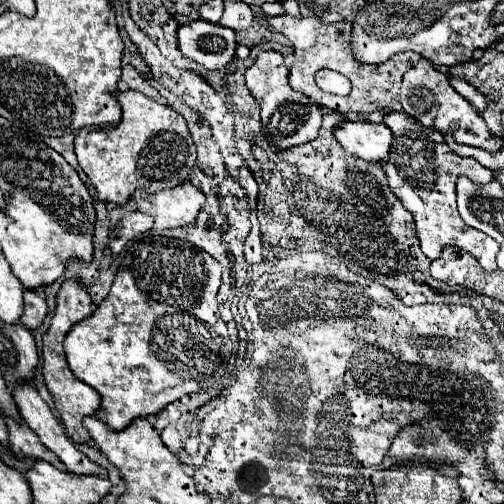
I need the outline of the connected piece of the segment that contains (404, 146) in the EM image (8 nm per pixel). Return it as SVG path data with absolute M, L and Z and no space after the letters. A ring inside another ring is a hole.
M390 111L386 117L384 117L384 123L392 129L394 133L394 143L392 143L392 149L390 149L390 159L388 163L384 165L386 169L386 175L388 175L388 185L392 189L392 193L400 199L400 203L412 213L414 221L416 221L416 231L418 231L418 239L420 239L420 247L422 247L422 253L428 257L428 259L438 259L440 253L444 251L444 247L448 245L454 245L454 247L460 247L460 249L466 249L486 271L494 271L496 269L496 255L500 251L498 247L498 241L494 241L492 237L488 237L486 233L466 225L456 209L456 179L460 175L466 175L470 177L474 183L478 185L486 185L492 181L492 171L482 167L476 159L472 157L460 157L456 155L448 143L444 141L444 135L440 131L434 131L430 127L422 127L414 117L406 115L404 111Z

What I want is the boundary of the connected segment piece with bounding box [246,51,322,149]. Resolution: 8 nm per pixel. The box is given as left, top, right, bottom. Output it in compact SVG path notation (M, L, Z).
M264 51L258 55L254 65L246 69L246 87L252 97L258 101L262 113L262 133L266 141L276 149L290 149L318 137L322 113L316 103L312 103L306 95L296 93L288 85L288 67L284 57L276 51Z

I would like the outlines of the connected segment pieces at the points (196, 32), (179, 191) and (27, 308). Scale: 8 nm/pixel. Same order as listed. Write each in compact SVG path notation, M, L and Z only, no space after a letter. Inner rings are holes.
M192 21L178 27L178 49L206 69L222 69L236 49L236 33L208 21Z
M190 181L162 193L136 193L138 211L154 217L154 229L184 227L196 221L206 197Z
M24 289L24 313L20 317L20 323L26 325L28 329L36 329L46 317L46 313L48 313L46 301L36 291Z

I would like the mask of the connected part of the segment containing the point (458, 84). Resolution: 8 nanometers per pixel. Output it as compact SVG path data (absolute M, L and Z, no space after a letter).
M450 77L450 85L452 85L464 99L468 99L480 113L486 109L482 95L478 95L478 91L476 91L470 83L466 83L466 81L460 79L460 77Z

